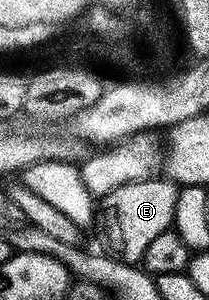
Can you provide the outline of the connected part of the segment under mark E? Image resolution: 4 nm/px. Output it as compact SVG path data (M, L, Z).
M168 178L157 179L127 182L111 190L111 194L100 197L99 224L101 220L105 240L109 243L108 251L125 264L140 265L147 254L147 246L151 246L156 235L173 228L178 185Z

